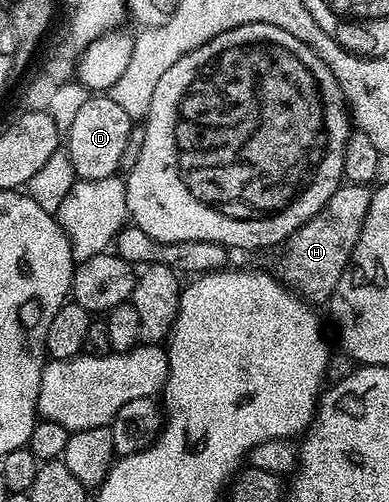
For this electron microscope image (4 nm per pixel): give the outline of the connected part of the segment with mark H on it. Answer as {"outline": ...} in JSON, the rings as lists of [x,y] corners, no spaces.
{"outline":[[[343,183],[332,194],[330,201],[286,241],[285,283],[311,305],[325,305],[336,290],[360,238],[371,195],[371,189],[365,184]]]}

